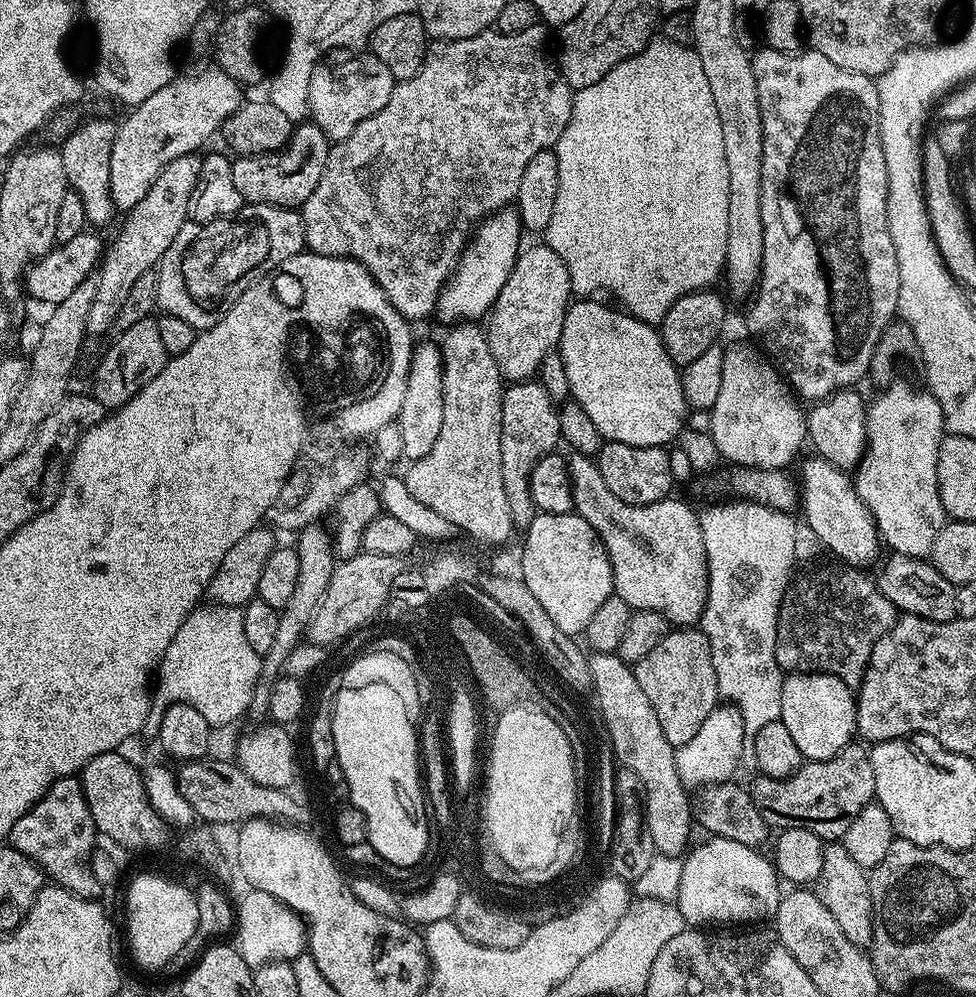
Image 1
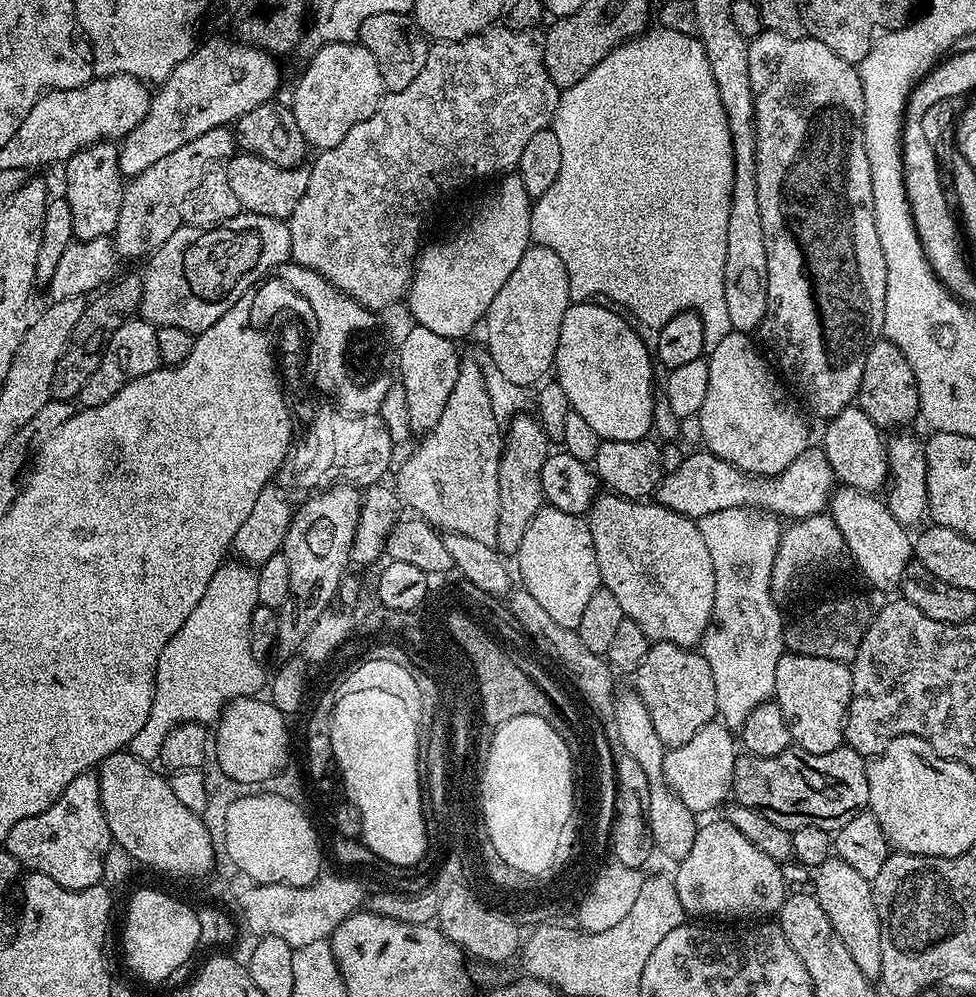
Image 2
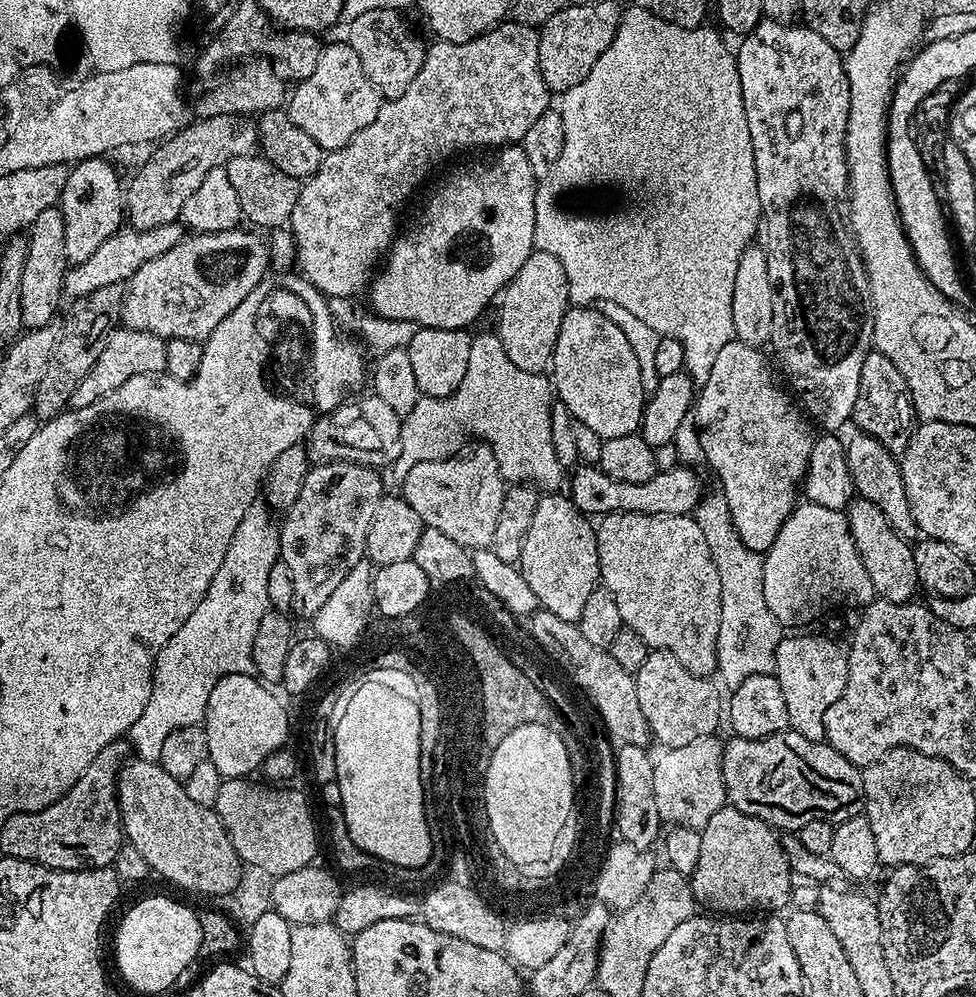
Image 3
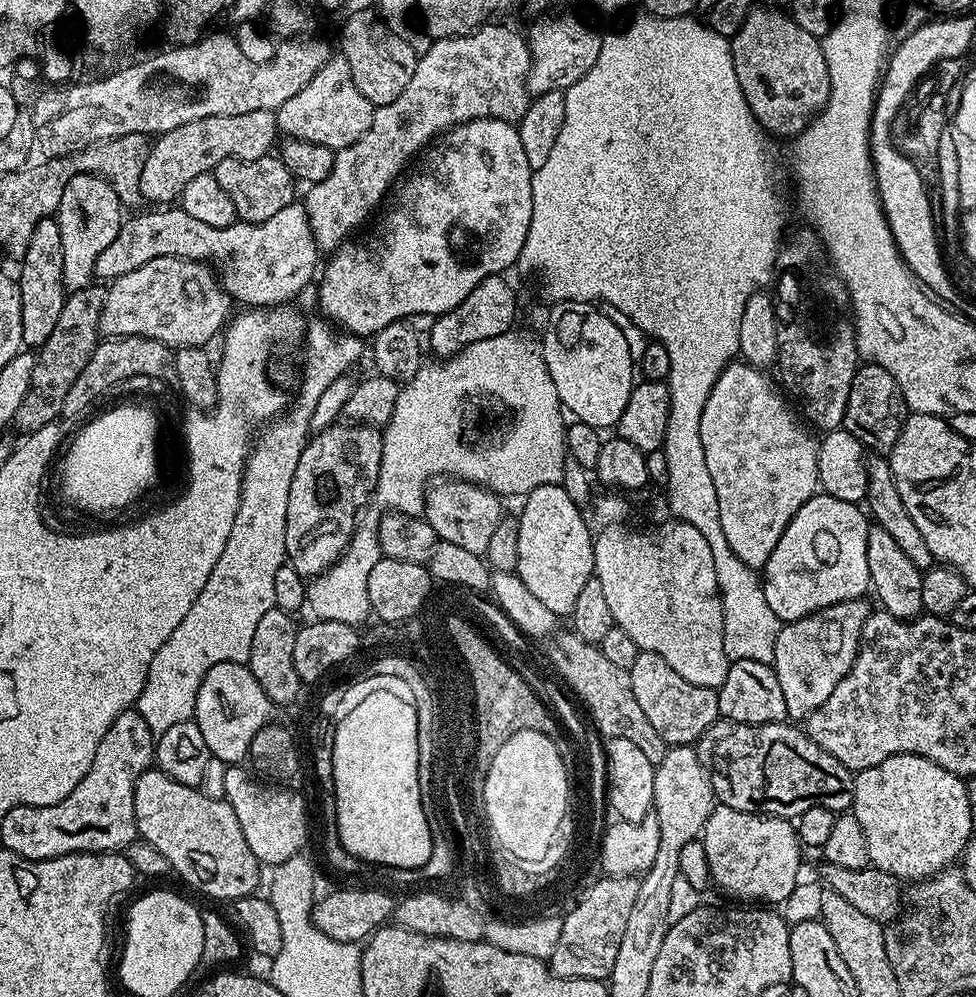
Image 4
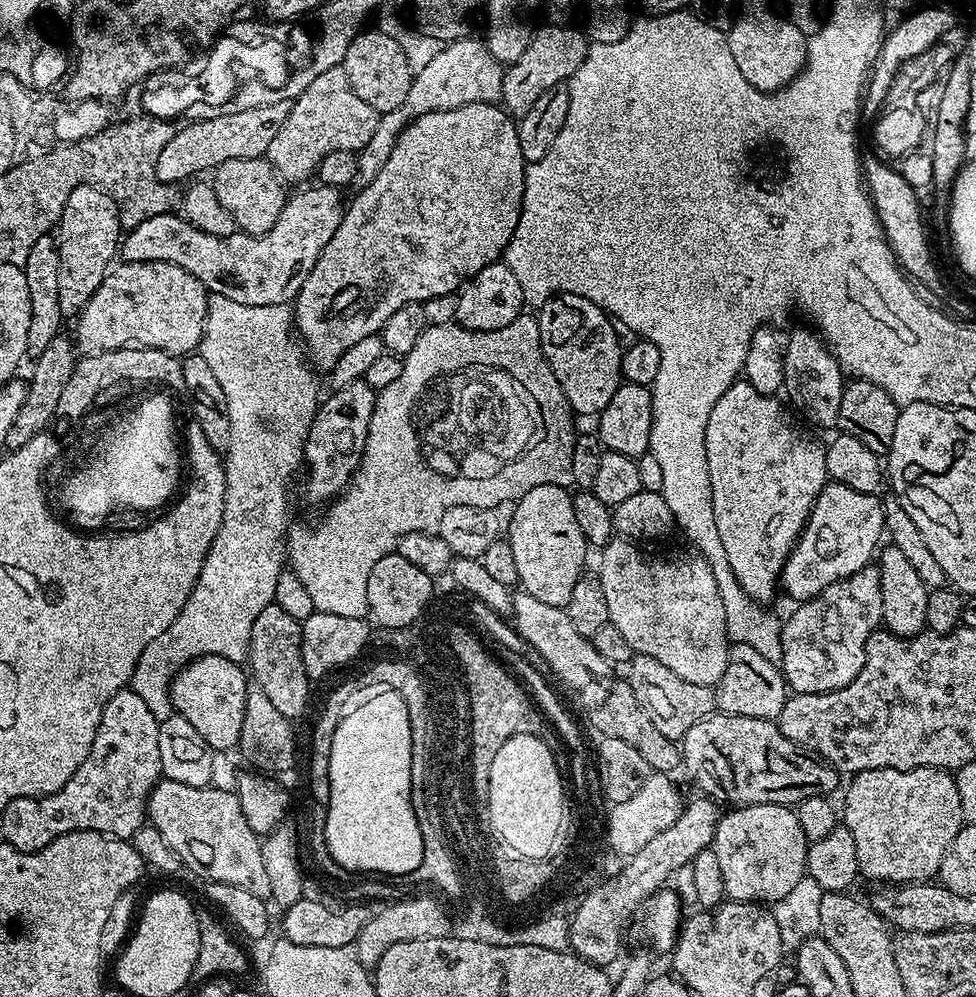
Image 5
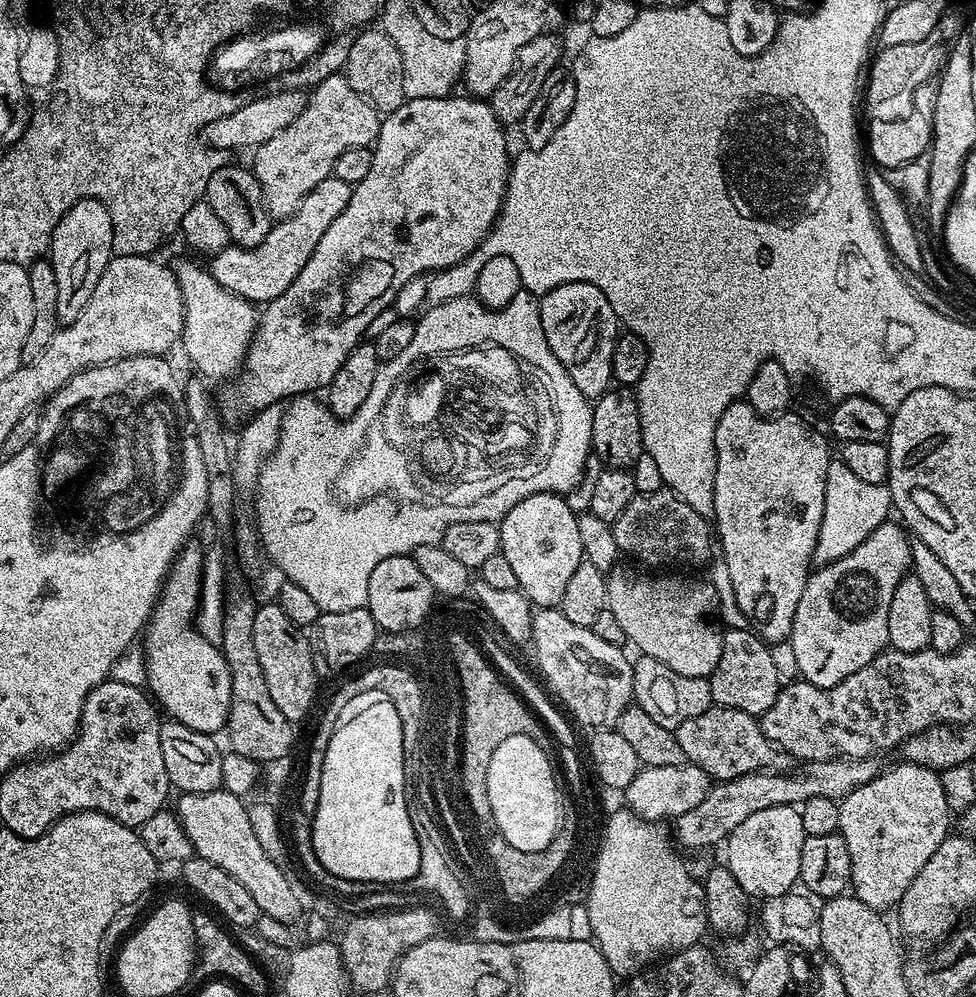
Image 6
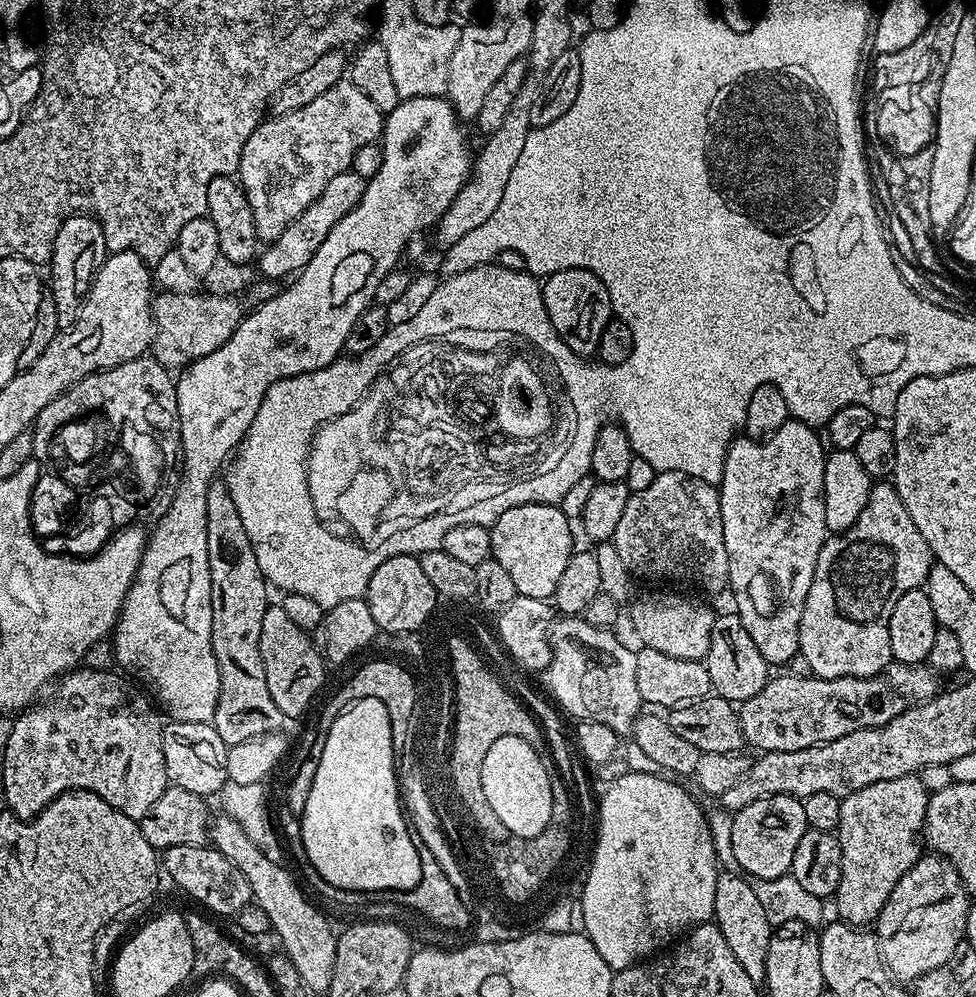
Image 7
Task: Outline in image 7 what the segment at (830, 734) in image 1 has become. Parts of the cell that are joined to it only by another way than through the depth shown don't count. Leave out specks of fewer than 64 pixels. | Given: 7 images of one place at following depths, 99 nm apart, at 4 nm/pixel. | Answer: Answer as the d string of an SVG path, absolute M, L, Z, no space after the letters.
M888 482L873 483L870 498L862 514L858 514L858 522L842 533L829 535L818 554L818 566L814 566L814 582L810 582L810 594L806 594L802 610L799 651L809 662L811 675L822 680L847 676L866 678L893 663L890 614L902 594L923 588L933 563L930 546L926 546L926 538L918 534L918 526L910 522L910 514L906 514L906 506L902 506L895 487Z

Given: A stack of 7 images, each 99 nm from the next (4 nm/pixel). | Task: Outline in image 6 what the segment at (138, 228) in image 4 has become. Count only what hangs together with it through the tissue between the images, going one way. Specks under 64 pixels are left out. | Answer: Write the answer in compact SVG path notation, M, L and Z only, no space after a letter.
M327 176L290 214L285 220L273 223L271 230L253 248L229 246L223 248L216 256L211 257L210 271L215 280L226 290L252 301L257 306L267 305L268 301L278 298L298 274L302 274L302 266L310 262L310 254L314 254L314 246L322 242L322 234L330 230L334 218L350 206L353 185L342 182L337 176Z

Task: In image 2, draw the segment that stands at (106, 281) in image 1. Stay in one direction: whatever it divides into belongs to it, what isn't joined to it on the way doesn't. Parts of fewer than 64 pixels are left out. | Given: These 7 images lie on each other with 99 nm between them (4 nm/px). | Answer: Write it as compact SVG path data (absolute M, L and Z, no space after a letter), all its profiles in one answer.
M231 127L206 130L206 134L198 134L194 142L186 142L186 146L178 146L178 150L166 154L166 158L158 158L154 166L146 166L142 174L131 177L124 189L122 210L118 210L118 226L114 233L117 253L123 259L125 256L128 260L136 260L139 256L147 258L158 251L168 241L170 234L174 234L174 230L178 230L184 224L184 203L186 198L190 198L194 186L198 186L198 182L204 177L206 166L227 161L237 151L237 148L236 137Z

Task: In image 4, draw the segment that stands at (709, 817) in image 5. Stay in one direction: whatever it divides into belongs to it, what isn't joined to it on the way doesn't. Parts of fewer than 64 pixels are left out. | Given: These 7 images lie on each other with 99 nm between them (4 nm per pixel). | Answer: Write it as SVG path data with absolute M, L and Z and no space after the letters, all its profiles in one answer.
M605 875L603 879L590 885L581 894L580 901L567 909L562 919L562 934L558 934L558 946L554 946L554 954L550 957L550 967L555 976L571 980L607 981L614 970L614 962L618 962L618 946L622 946L622 934L626 934L626 922L630 919L630 909L634 906L640 882L634 876Z

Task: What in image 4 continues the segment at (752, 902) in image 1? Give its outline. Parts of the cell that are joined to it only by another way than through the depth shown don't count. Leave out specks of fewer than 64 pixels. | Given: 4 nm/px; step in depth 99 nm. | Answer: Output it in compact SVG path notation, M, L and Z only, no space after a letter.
M716 806L704 824L702 839L706 846L706 860L710 862L712 884L715 887L718 886L722 891L737 896L740 899L737 901L759 902L764 906L780 906L786 898L790 898L790 890L794 890L801 875L800 852L802 853L800 837L796 835L796 826L791 819Z

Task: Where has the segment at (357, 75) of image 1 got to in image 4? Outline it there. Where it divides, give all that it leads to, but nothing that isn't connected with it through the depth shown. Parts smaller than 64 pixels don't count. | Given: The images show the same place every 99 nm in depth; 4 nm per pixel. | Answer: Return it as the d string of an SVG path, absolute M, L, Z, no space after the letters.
M336 54L326 62L326 66L322 66L322 70L318 70L318 74L314 74L314 78L310 78L310 82L306 82L306 86L302 86L302 90L298 90L298 94L294 94L294 98L290 98L290 102L282 102L282 106L276 109L276 127L285 137L339 150L358 142L358 138L366 134L366 130L372 125L373 111L374 105L362 98L358 86L354 86L354 78L350 74L346 58Z

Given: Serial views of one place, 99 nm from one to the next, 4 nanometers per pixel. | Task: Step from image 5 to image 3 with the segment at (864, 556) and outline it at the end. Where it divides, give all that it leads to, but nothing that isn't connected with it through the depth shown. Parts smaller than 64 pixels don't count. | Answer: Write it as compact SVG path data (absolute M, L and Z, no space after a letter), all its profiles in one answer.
M797 503L786 522L782 522L778 538L774 538L764 556L762 594L766 594L766 606L770 606L770 614L774 614L774 618L784 630L803 629L800 628L803 624L812 624L819 616L824 616L835 608L863 610L877 599L874 582L870 582L870 574L866 574L866 566L862 566L862 558L854 546L847 515L838 510L830 510L826 506Z

